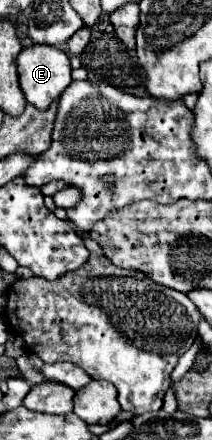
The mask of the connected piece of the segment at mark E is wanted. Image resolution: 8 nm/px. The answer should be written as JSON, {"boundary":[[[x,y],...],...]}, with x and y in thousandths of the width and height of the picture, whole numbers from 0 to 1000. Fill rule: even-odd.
{"boundary":[[[156,100],[137,109],[108,109],[80,132],[80,168],[90,168],[90,195],[127,223],[137,236],[156,236],[175,250],[222,250],[250,227],[269,227],[297,205],[335,191],[335,145],[297,114],[259,105],[184,105]]]}

